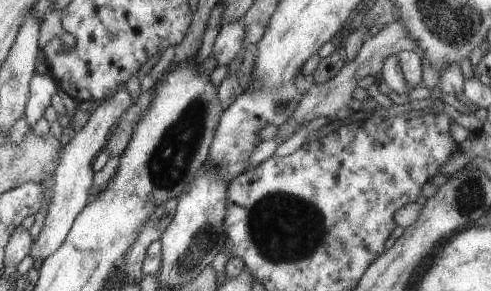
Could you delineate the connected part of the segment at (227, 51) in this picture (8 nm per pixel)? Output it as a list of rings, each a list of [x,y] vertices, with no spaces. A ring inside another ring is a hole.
[[[237,18],[231,21],[225,20],[220,23],[220,28],[213,39],[211,47],[213,57],[217,65],[223,65],[231,61],[233,57],[242,51],[242,40],[244,39],[244,21]]]

